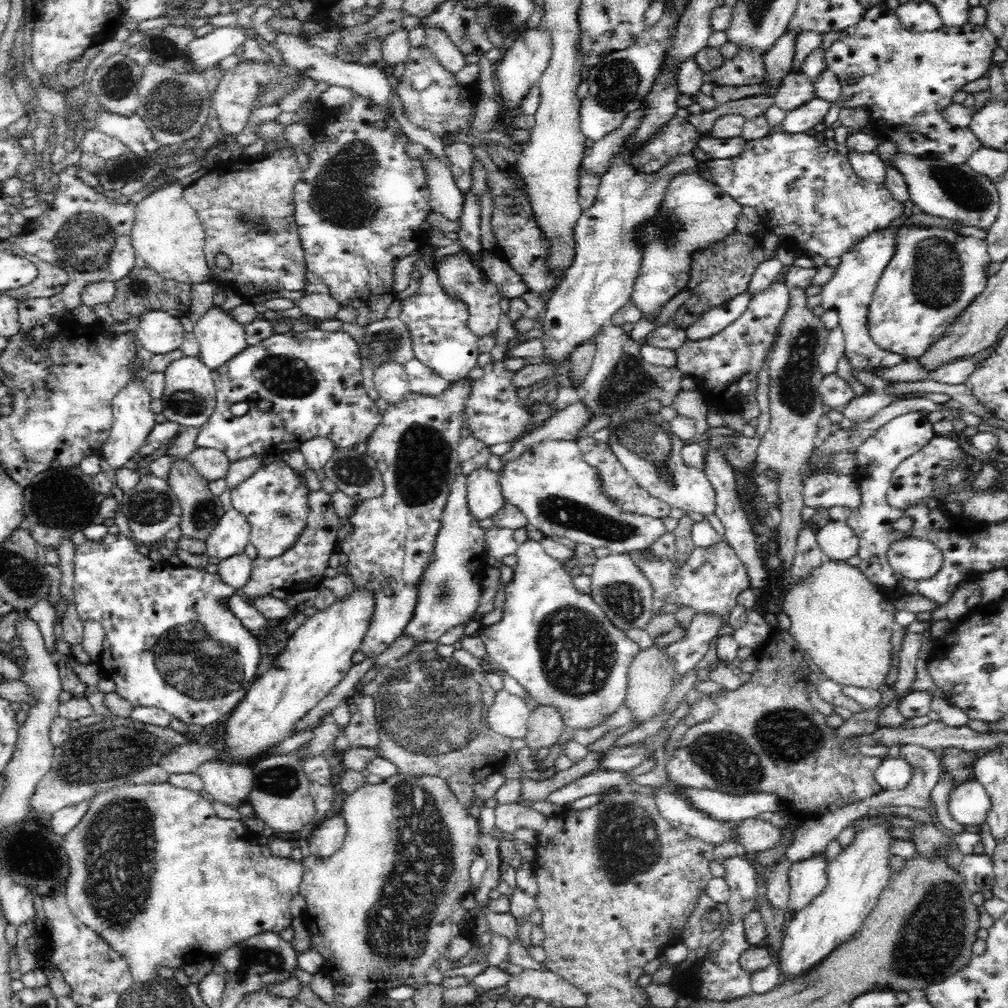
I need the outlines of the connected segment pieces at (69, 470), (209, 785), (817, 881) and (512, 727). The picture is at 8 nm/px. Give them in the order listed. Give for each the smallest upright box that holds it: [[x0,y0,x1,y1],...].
[[20,466,105,550],[196,760,253,808],[788,853,828,912],[485,689,530,739]]

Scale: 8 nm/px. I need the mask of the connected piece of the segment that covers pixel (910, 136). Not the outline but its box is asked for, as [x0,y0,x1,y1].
[825,3,998,164]

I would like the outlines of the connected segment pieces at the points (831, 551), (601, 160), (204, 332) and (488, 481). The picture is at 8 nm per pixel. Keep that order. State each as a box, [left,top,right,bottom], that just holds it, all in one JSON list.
[[815,520,859,562],[581,104,643,177],[193,305,248,370],[467,466,505,520]]

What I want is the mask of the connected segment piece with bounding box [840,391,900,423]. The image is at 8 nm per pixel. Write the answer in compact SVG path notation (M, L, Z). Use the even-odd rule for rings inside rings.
M884 391L854 396L846 406L840 409L840 411L844 414L846 422L859 423L860 421L868 420L881 408L895 401L896 396L900 398L900 395L886 394Z

